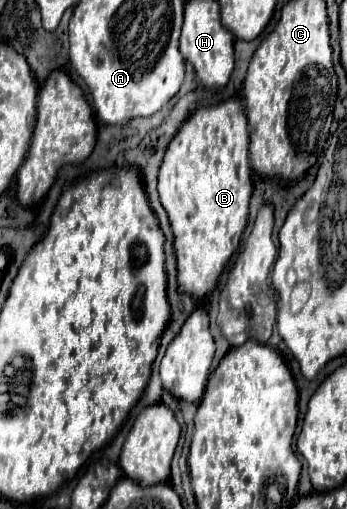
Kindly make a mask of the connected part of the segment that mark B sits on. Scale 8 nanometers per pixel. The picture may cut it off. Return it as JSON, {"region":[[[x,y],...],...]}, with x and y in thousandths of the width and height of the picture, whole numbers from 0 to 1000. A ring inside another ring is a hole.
{"region":[[[657,194],[605,214],[571,214],[530,238],[530,246],[519,250],[519,257],[478,293],[455,344],[455,375],[501,458],[513,572],[542,576],[571,595],[588,595],[599,580],[628,564],[651,517],[692,481],[720,418],[715,415],[715,399],[726,387],[720,344],[726,336],[715,312],[715,234],[686,194]]]}

